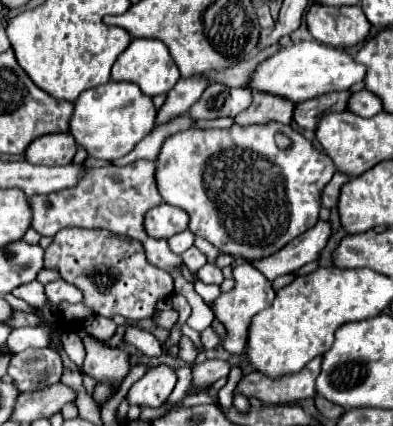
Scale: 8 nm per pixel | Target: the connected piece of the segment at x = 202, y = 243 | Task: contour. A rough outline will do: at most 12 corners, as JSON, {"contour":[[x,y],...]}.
{"contour":[[195,237],[194,246],[215,263],[220,254],[215,246],[202,237]]}

